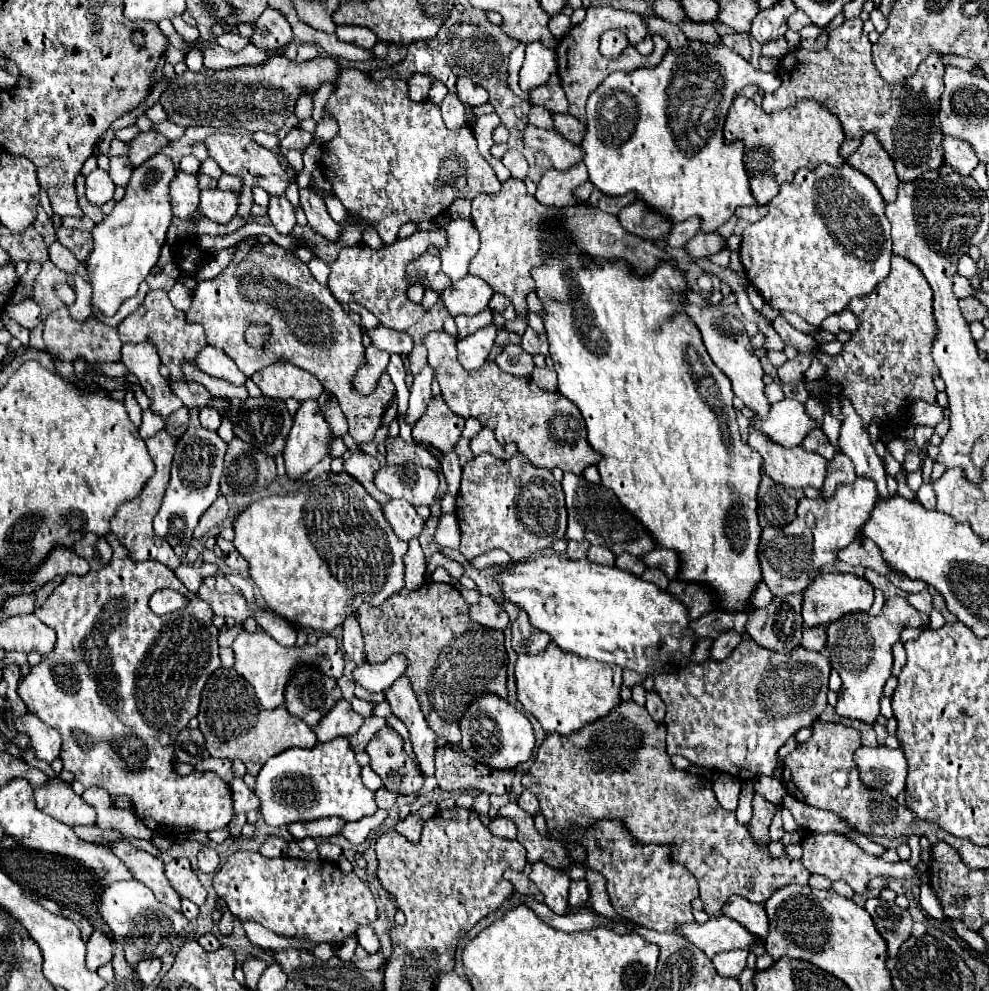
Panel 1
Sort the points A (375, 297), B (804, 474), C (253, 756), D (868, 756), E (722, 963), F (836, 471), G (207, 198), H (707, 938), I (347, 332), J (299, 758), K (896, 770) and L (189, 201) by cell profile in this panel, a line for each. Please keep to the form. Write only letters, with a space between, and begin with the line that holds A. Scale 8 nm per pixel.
A
B
C
D K
E
F
G
H
I
J
L

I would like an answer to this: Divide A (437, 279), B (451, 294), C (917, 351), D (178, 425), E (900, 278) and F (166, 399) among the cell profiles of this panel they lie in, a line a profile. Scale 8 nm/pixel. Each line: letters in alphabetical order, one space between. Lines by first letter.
A
B
C E
D
F

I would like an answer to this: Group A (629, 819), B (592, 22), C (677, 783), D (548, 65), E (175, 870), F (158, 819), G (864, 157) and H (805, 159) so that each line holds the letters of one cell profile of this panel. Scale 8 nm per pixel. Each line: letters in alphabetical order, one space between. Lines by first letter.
A C
B
D
E
F
G
H

